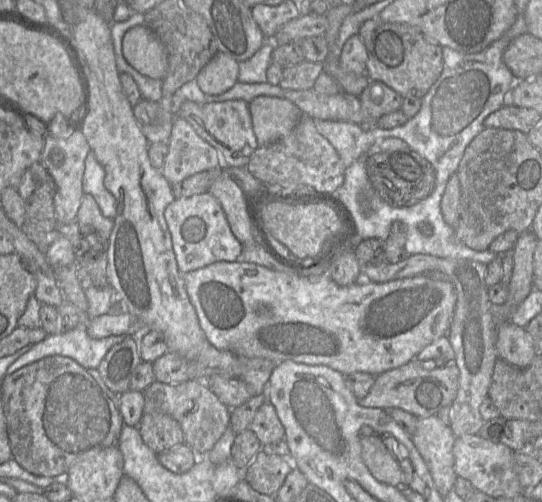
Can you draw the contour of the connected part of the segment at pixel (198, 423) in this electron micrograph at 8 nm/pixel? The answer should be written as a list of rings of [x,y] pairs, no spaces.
[[[189,380],[180,384],[154,381],[144,390],[144,413],[160,412],[175,419],[184,434],[184,443],[197,455],[208,454],[230,424],[231,408],[223,404],[205,381]]]

